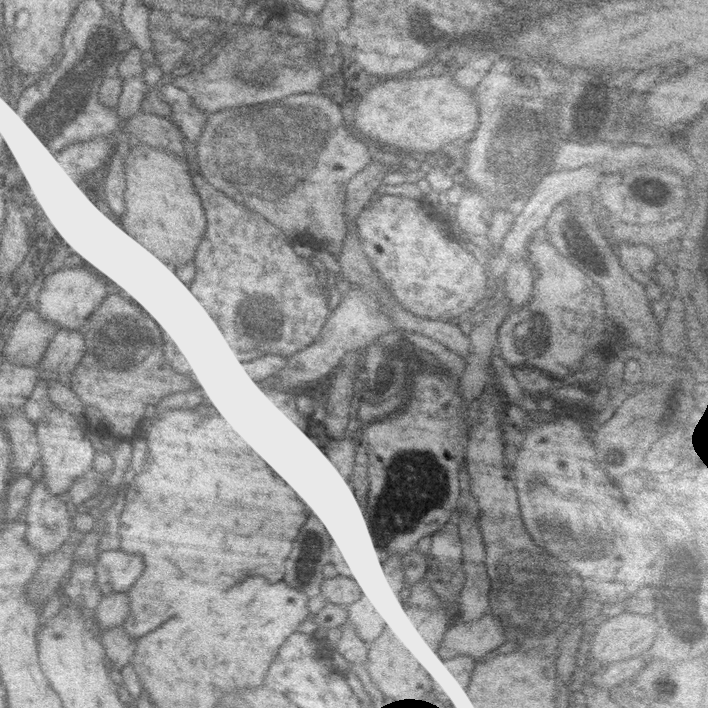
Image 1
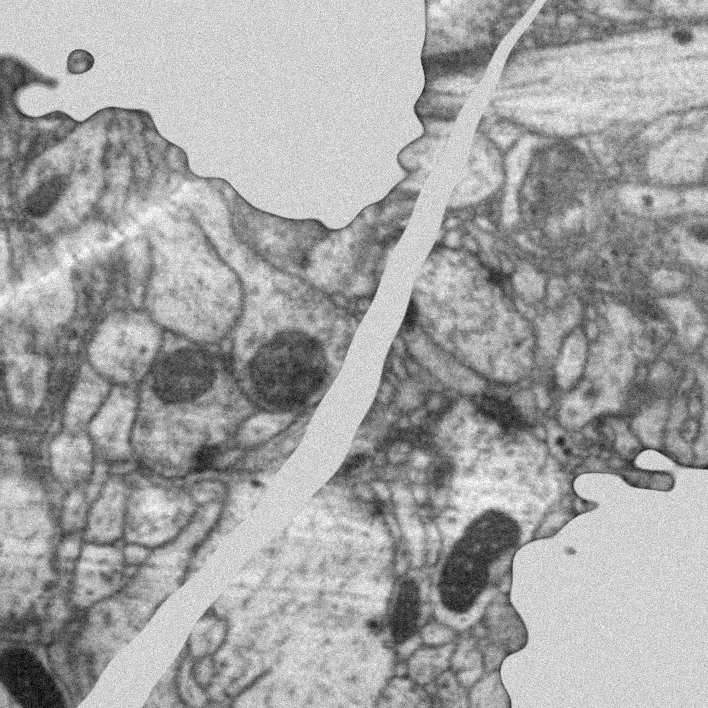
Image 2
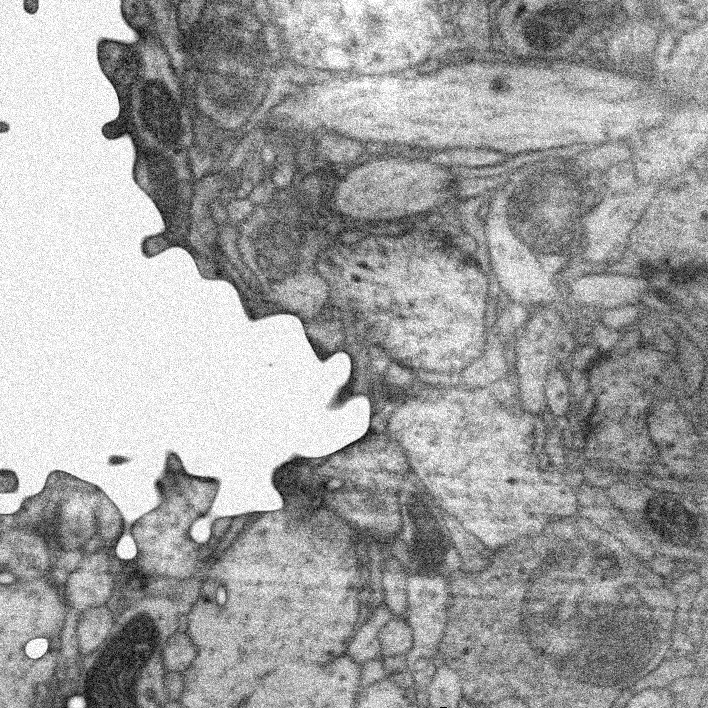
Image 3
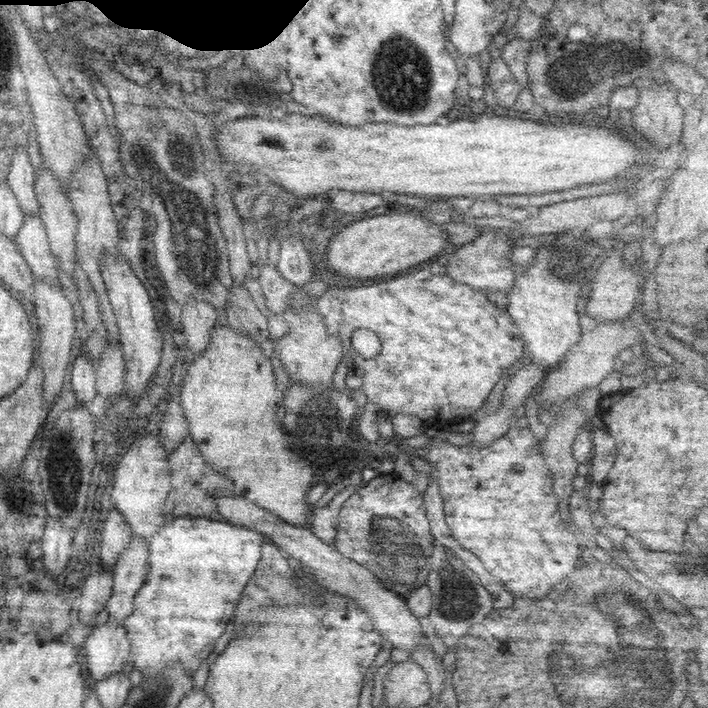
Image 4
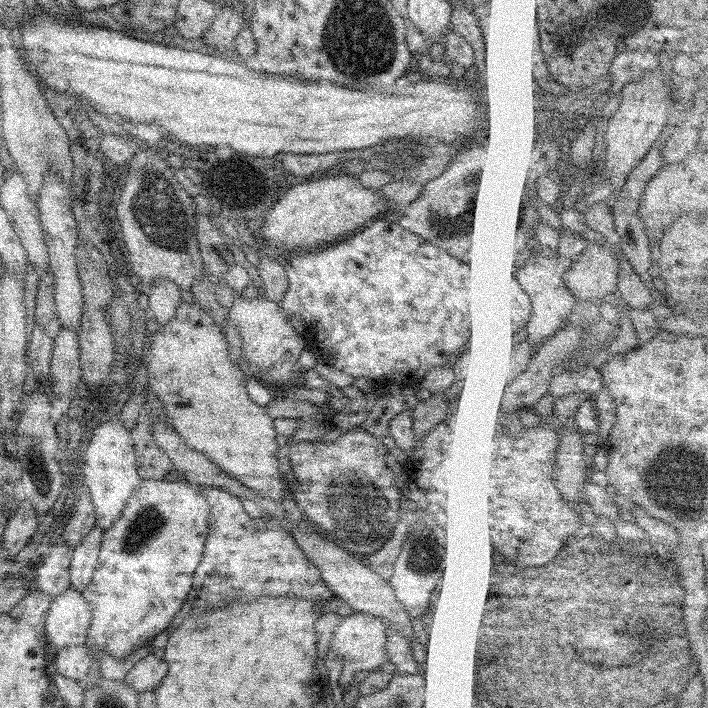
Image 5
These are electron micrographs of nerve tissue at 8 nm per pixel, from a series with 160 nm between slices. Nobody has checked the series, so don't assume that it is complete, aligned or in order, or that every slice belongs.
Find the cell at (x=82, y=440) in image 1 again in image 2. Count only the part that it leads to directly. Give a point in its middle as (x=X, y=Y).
(x=105, y=516)

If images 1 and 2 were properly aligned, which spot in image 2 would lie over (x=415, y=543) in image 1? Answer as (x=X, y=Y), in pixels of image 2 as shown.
(x=486, y=596)

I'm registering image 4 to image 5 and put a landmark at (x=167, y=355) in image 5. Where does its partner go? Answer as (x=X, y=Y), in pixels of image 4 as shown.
(x=208, y=401)

